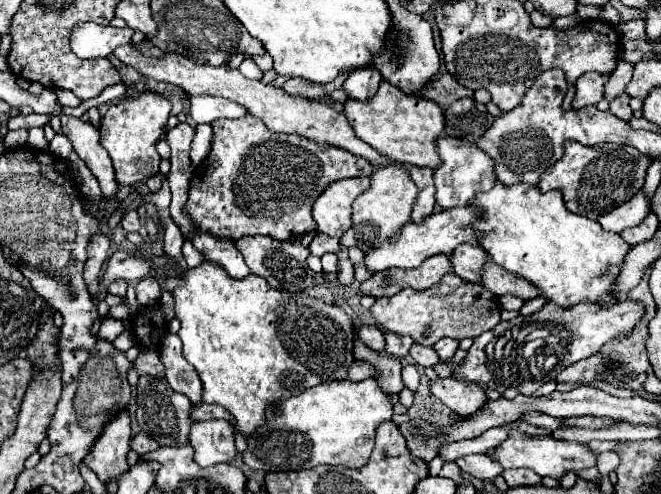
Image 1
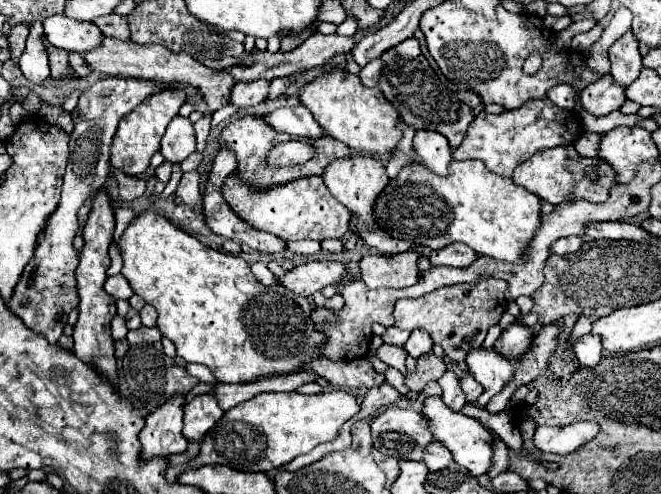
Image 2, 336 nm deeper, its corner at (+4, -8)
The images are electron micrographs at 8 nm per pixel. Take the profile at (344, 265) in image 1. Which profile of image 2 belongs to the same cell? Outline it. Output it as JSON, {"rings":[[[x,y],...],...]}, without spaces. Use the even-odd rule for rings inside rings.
{"rings":[[[305,262],[279,278],[279,282],[301,296],[311,296],[325,286],[339,284],[349,276],[347,270],[349,266],[345,262]]]}

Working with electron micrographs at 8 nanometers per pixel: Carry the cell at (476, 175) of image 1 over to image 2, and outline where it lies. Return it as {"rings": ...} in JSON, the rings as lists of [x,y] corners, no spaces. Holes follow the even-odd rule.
{"rings":[[[417,130],[413,146],[421,156],[421,164],[427,170],[431,170],[437,176],[449,174],[449,164],[453,162],[453,158],[451,158],[451,146],[445,136],[433,130]]]}

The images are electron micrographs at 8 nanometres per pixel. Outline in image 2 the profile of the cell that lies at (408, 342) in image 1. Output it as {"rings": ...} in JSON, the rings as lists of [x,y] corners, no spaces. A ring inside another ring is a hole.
{"rings":[[[391,326],[391,328],[387,328],[387,332],[385,332],[381,338],[383,338],[383,342],[385,342],[385,344],[403,346],[403,344],[405,344],[405,340],[409,338],[409,332],[405,332],[405,330],[399,330],[399,328]]]}

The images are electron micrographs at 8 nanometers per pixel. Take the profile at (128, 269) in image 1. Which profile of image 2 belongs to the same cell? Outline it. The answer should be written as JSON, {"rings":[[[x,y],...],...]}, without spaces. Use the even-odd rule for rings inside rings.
{"rings":[[[153,210],[143,212],[127,226],[119,240],[119,252],[123,256],[121,274],[131,284],[133,292],[159,312],[157,328],[175,344],[177,356],[187,364],[195,362],[207,366],[219,382],[245,384],[261,376],[301,372],[309,360],[323,358],[327,336],[315,330],[311,320],[313,304],[309,298],[279,284],[263,286],[243,258],[207,248]]]}

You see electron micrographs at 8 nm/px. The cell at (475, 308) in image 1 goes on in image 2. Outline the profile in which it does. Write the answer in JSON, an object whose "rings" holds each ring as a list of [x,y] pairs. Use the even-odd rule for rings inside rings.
{"rings":[[[485,278],[477,284],[457,284],[457,286],[441,286],[431,294],[425,294],[415,300],[399,300],[395,304],[395,326],[401,330],[425,330],[433,338],[437,346],[445,350],[445,354],[453,362],[463,362],[469,350],[479,348],[487,330],[495,326],[505,312],[507,284],[499,278]]]}

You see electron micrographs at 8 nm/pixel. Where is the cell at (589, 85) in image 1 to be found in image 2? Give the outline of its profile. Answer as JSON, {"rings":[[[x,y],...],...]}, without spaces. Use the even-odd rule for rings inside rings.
{"rings":[[[605,74],[601,80],[597,80],[597,84],[585,88],[579,98],[583,108],[593,116],[607,116],[609,112],[619,110],[625,102],[625,88],[621,88],[609,74]]]}

